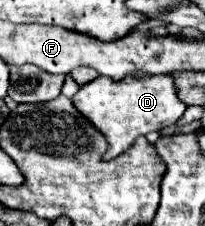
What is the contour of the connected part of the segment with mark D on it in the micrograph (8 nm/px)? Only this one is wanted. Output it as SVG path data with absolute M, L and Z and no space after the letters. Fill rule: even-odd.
M97 76L87 86L81 86L71 100L73 106L105 136L107 152L103 160L111 160L113 156L119 156L123 150L127 150L133 144L137 136L145 136L149 132L175 124L187 108L177 98L171 76L125 76L123 80ZM91 112L93 118L89 118Z

